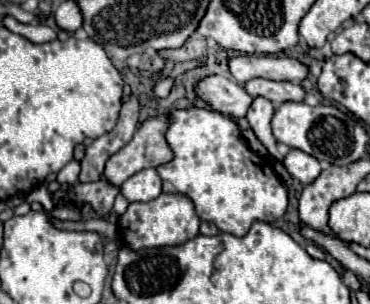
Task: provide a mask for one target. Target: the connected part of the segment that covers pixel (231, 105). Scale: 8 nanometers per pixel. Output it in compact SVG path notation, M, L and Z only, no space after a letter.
M208 75L196 81L196 95L206 101L214 111L220 111L228 117L242 119L252 103L252 97L234 83L228 75Z

